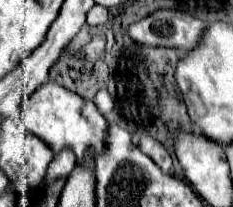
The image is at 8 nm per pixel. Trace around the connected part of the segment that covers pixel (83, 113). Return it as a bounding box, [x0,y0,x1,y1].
[21,81,107,161]

